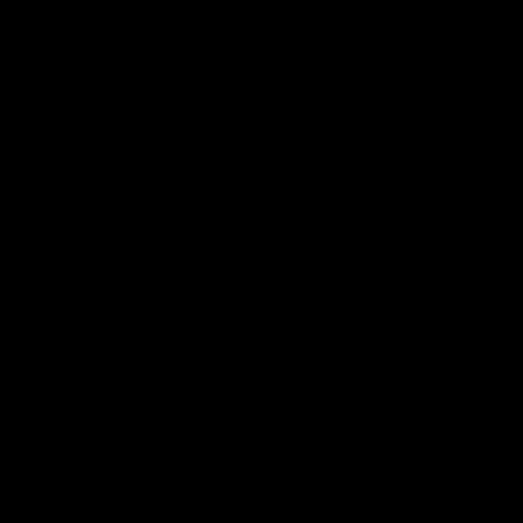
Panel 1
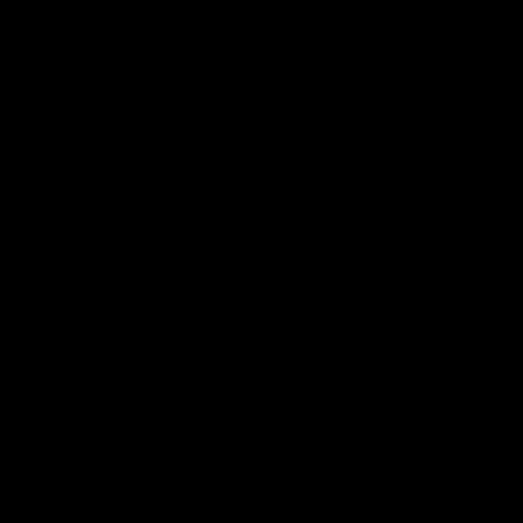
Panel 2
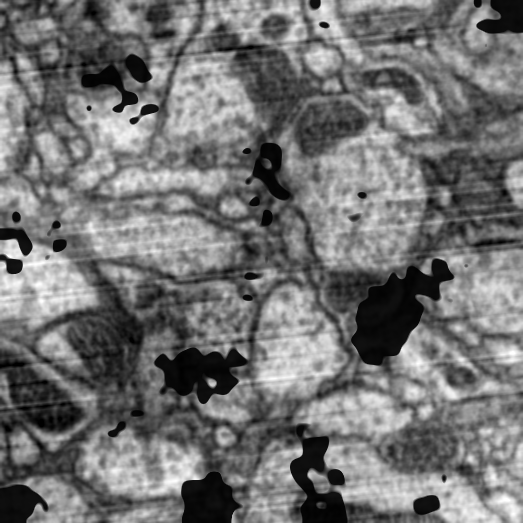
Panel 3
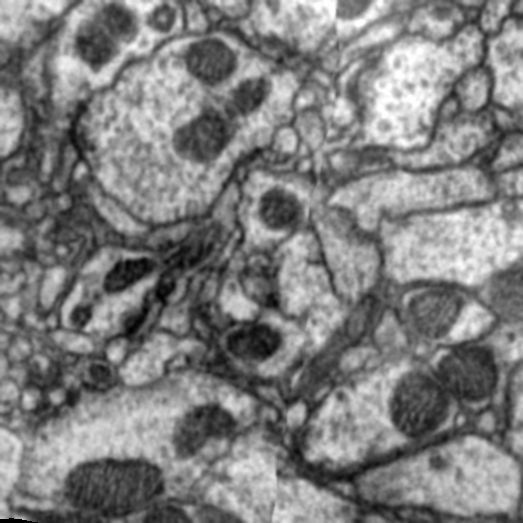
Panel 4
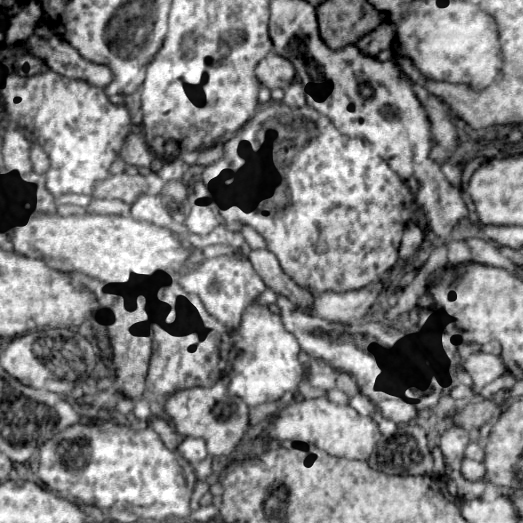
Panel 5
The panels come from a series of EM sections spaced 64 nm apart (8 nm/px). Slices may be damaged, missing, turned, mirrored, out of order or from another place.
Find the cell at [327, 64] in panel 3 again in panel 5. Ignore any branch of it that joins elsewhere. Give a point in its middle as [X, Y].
[274, 73]

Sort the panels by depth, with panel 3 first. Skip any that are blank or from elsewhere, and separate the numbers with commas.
3, 5, 4

